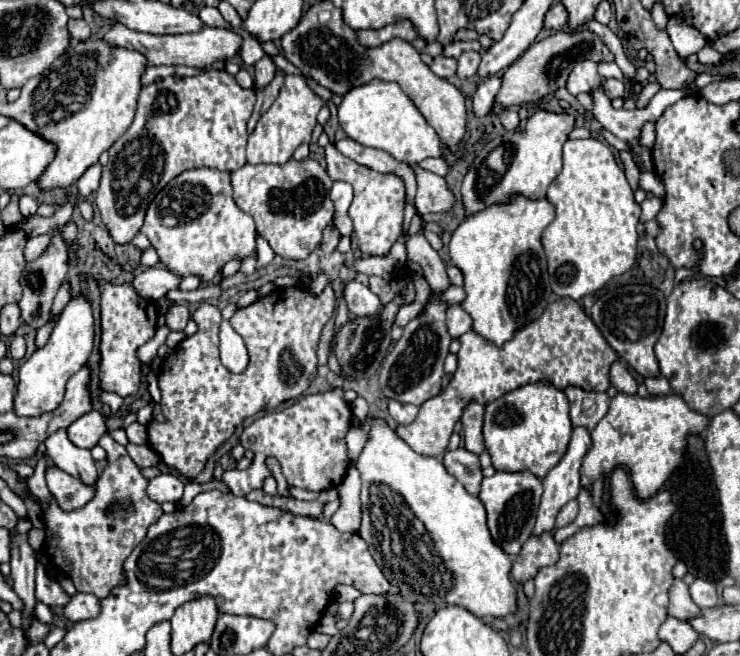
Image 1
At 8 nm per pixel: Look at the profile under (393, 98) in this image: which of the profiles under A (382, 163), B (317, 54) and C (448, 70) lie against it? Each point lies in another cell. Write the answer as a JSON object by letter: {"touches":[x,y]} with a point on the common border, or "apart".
{"A":{"touches":[380,149]},"B":{"touches":[407,97]},"C":"apart"}

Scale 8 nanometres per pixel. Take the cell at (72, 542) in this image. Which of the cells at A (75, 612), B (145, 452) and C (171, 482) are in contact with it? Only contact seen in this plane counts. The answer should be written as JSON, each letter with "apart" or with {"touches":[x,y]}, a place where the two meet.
{"A":{"touches":[89,593]},"B":{"touches":[131,458]},"C":{"touches":[149,496]}}

